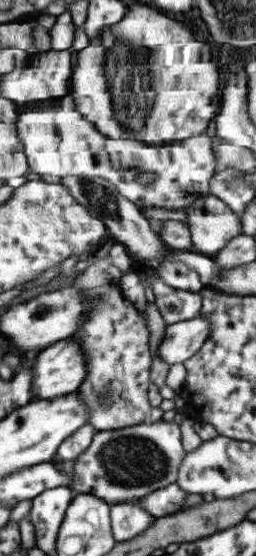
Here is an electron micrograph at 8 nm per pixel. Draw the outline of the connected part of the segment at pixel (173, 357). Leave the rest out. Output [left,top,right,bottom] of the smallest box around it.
[158,315,212,366]

